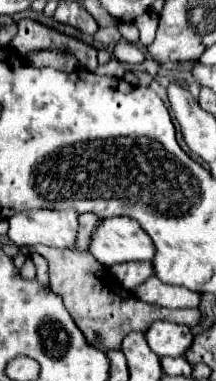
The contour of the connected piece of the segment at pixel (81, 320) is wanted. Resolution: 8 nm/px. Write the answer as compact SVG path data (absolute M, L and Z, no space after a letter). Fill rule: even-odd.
M30 246L30 254L38 252L48 260L50 266L50 286L52 290L62 296L66 310L70 312L72 320L84 334L86 342L96 350L120 350L122 338L130 332L146 332L152 322L168 320L184 326L196 326L200 322L200 310L168 310L156 304L148 304L138 300L134 294L124 290L120 282L110 274L106 266L102 266L88 250L58 250L48 246Z

